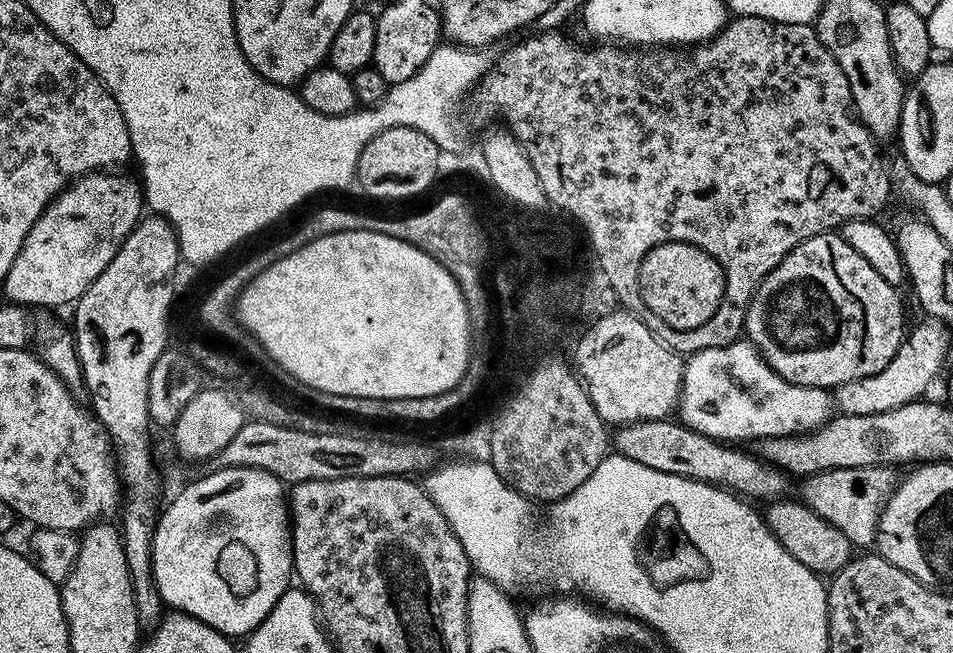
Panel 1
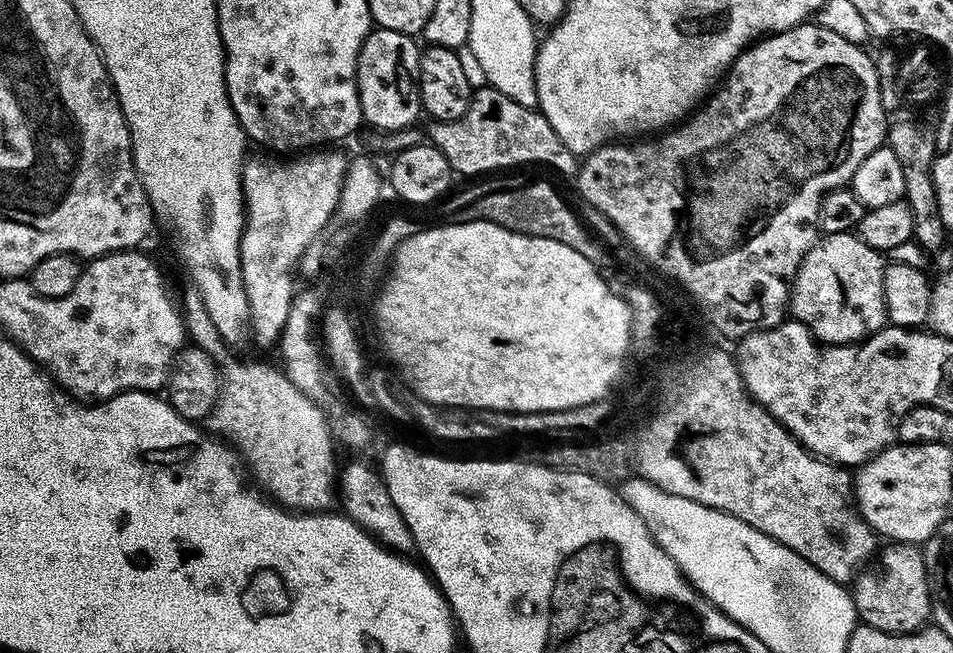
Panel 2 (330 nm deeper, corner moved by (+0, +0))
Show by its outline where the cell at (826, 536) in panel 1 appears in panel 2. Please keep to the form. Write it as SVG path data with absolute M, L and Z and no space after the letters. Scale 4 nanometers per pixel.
M899 542L884 547L851 581L850 595L856 603L856 615L863 623L883 632L916 632L929 623L934 603L932 594L928 591L923 551L915 544Z

